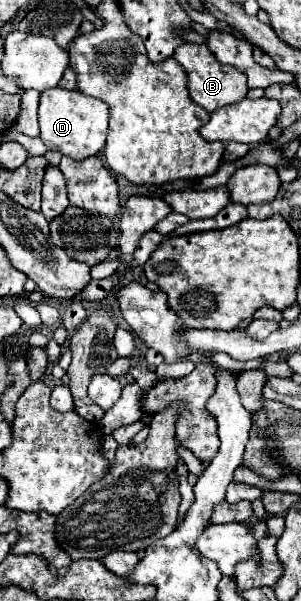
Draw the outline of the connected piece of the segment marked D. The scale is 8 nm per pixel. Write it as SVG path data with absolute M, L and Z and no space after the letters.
M60 87L46 89L40 95L38 107L40 139L52 151L60 151L76 161L98 155L104 149L108 135L108 105L100 99L82 95L80 91L66 91Z

